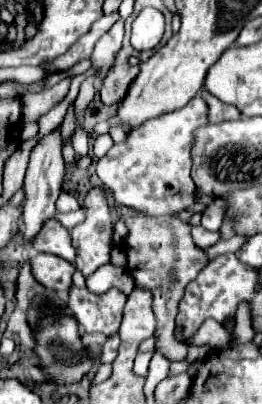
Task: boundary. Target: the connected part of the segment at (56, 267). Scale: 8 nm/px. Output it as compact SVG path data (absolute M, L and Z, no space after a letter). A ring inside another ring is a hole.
M36 254L30 264L34 278L44 288L54 292L68 292L72 288L72 274L76 268L70 262L52 254Z

